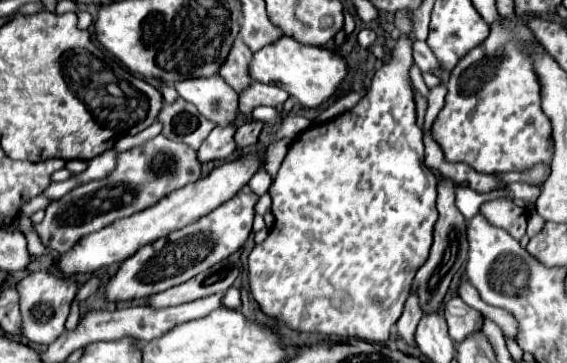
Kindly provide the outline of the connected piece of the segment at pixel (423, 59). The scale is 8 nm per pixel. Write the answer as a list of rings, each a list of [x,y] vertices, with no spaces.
[[[416,40],[416,44],[414,44],[414,62],[416,62],[416,66],[418,66],[422,72],[440,70],[436,56],[432,54],[430,46],[428,46],[426,42],[422,42],[422,40]]]

